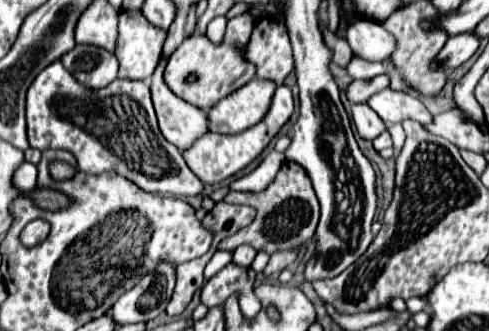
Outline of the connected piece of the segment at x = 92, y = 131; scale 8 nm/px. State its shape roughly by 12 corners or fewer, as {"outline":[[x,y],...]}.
{"outline":[[60,61],[26,93],[30,147],[150,193],[204,183],[146,81],[80,85]]}

